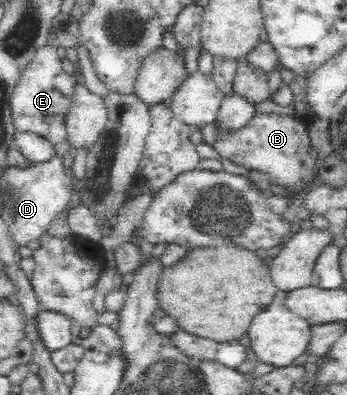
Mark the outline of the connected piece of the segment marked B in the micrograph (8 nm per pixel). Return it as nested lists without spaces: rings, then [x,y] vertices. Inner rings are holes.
[[[259,113],[239,129],[219,128],[213,147],[221,159],[230,159],[250,172],[259,171],[269,177],[270,184],[287,187],[298,193],[311,181],[315,153],[309,138],[309,118],[276,113]]]

